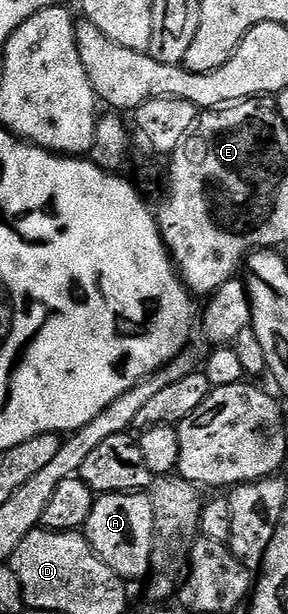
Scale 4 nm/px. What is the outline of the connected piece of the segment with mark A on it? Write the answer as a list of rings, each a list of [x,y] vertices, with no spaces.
[[[106,492],[97,495],[94,510],[90,510],[90,518],[84,523],[83,533],[88,537],[90,546],[125,582],[143,581],[152,571],[152,551],[154,550],[154,506],[144,492]]]

